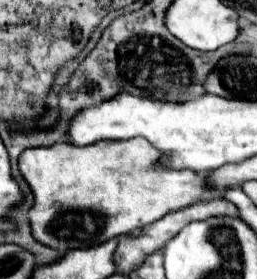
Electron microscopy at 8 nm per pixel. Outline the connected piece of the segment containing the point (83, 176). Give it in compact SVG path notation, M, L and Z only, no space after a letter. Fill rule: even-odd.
M142 138L134 140L104 140L90 146L74 146L74 144L54 144L48 148L30 148L20 156L20 172L30 184L36 206L30 210L32 236L44 246L56 250L70 248L90 248L94 244L104 244L116 236L132 234L168 212L182 210L194 202L202 202L206 198L220 198L222 194L206 188L206 178L186 170L172 168L154 168L158 164L158 150Z

